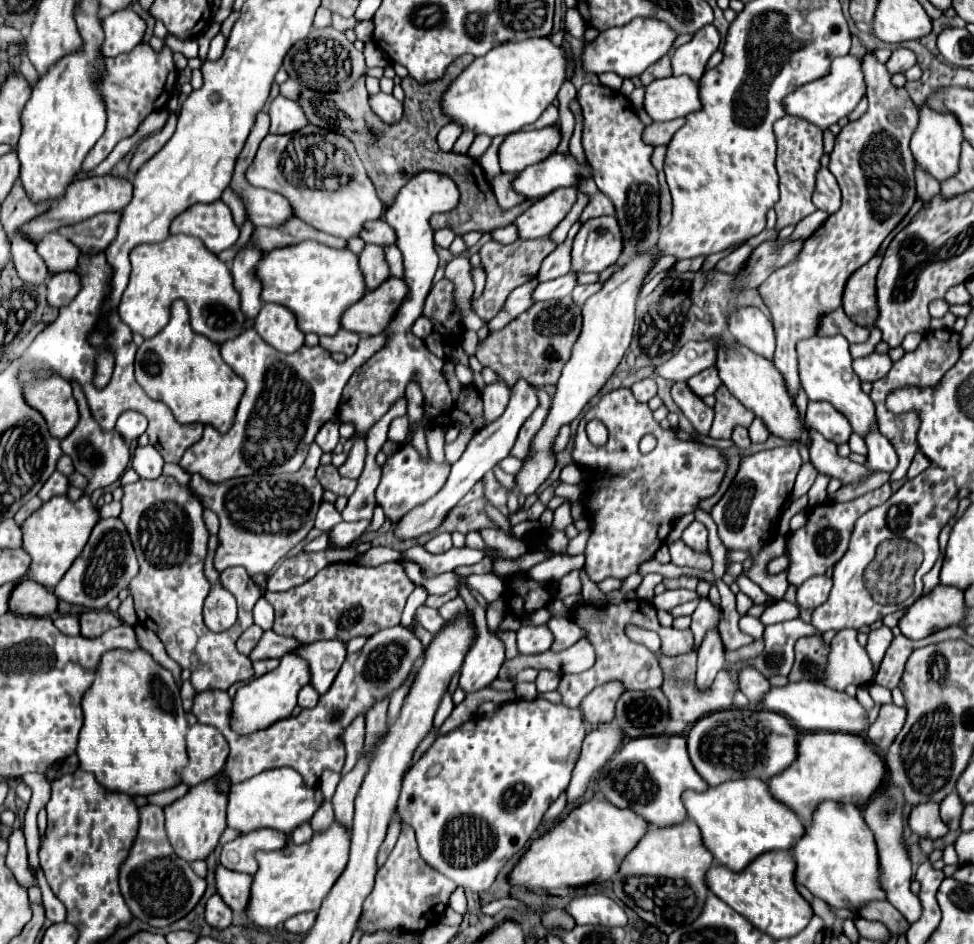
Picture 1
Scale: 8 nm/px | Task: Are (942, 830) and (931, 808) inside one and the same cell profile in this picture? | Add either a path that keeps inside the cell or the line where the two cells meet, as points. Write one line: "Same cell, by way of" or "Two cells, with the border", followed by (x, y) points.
Same cell, by way of (930, 822)

